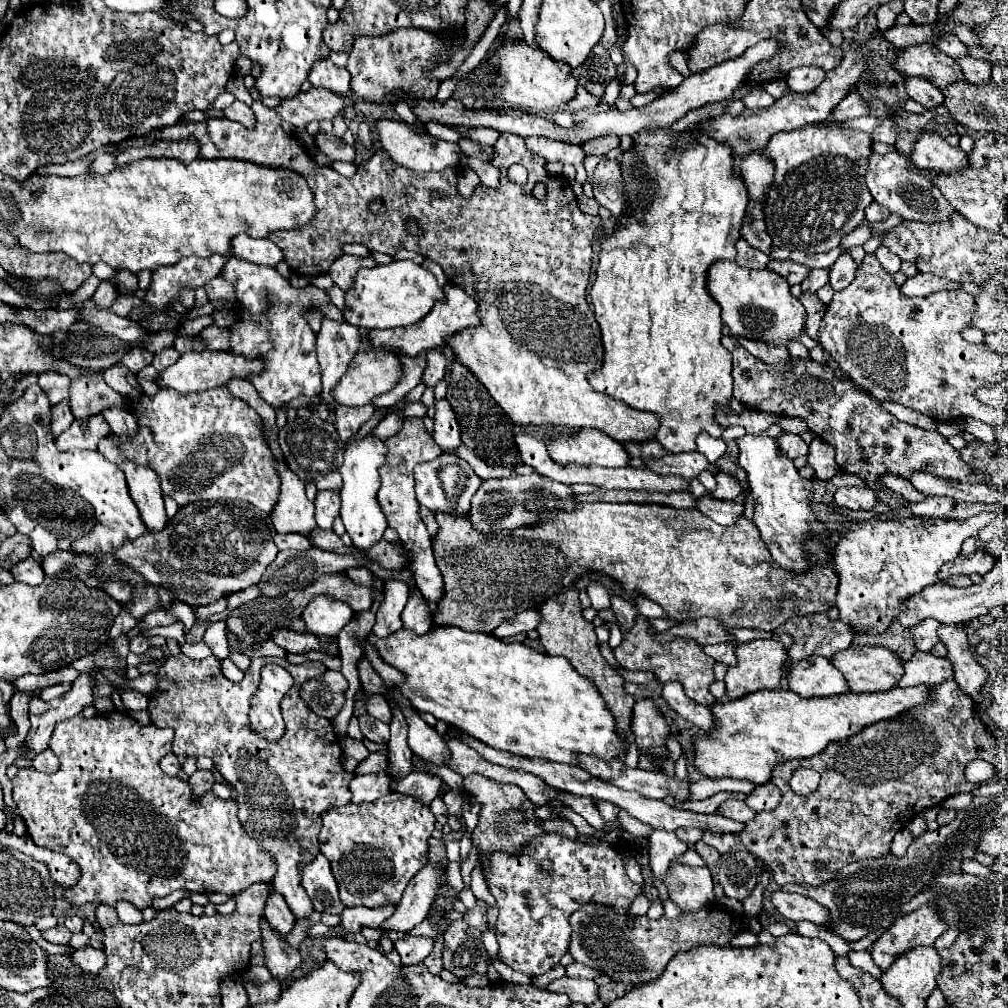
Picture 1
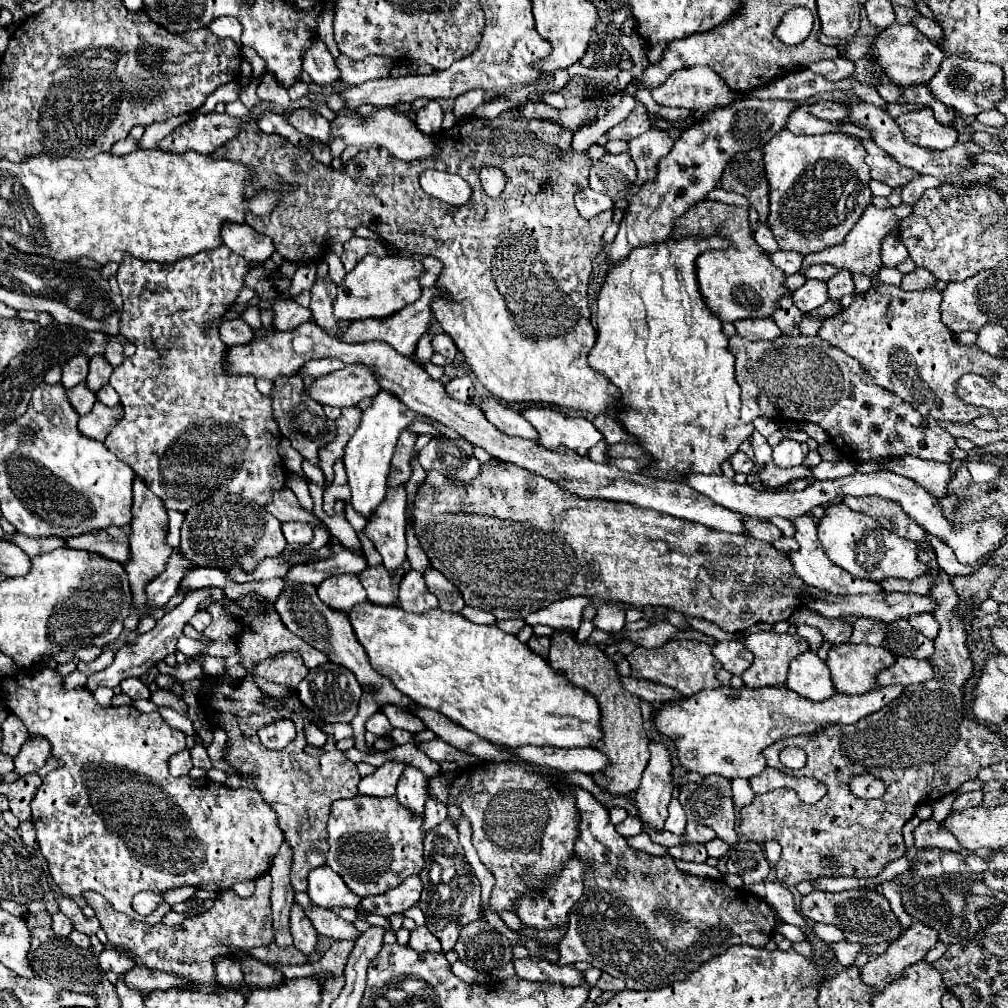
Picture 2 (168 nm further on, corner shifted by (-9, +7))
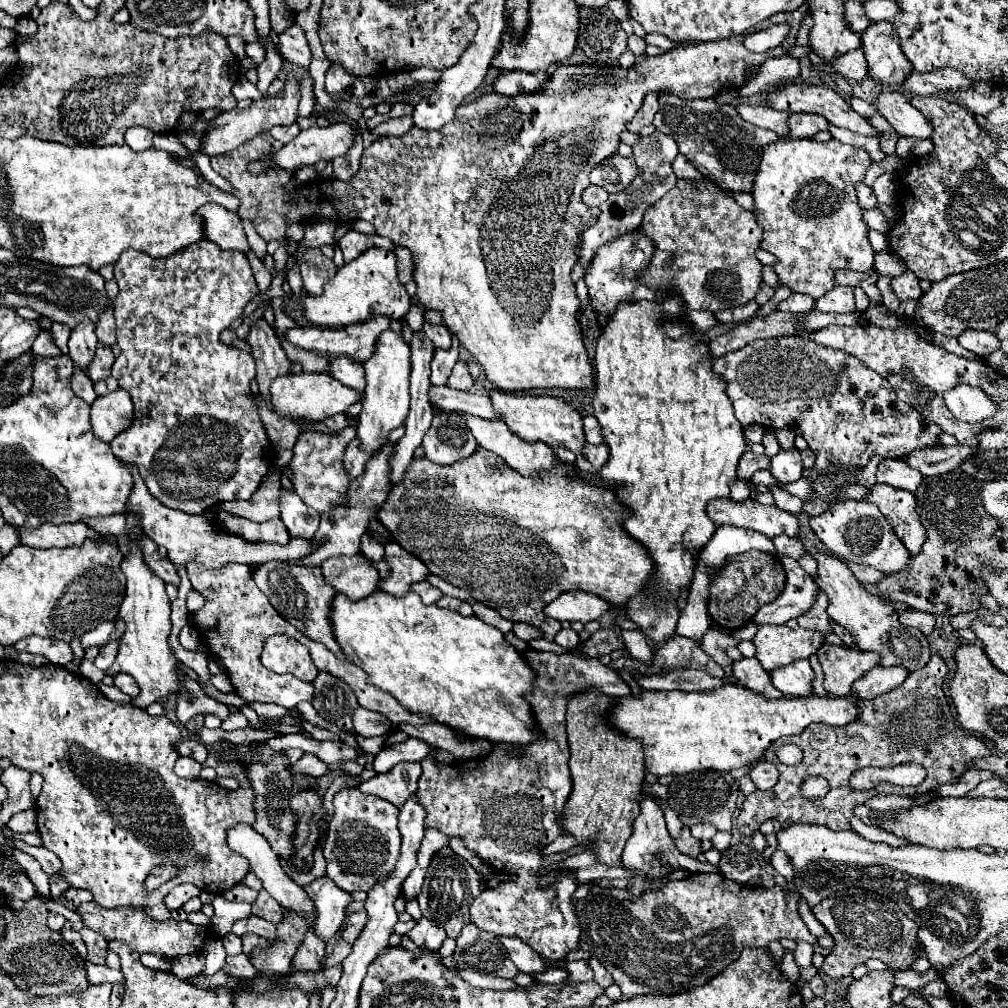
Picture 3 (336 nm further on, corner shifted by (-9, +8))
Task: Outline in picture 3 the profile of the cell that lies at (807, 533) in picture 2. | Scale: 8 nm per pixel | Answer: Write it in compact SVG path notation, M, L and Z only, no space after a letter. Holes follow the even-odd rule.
M818 553L816 561L818 561L816 585L830 599L828 615L830 615L832 621L840 623L842 627L846 627L850 631L850 635L854 637L856 649L878 653L882 667L900 665L908 671L916 671L930 661L928 639L920 631L900 625L892 603L888 603L886 599L880 599L878 595L872 595L866 589L862 589L858 579L852 575L852 571L840 559Z

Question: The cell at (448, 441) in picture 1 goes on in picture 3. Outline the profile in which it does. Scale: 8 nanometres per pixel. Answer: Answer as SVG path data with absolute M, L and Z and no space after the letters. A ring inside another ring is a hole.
M458 359L456 365L454 365L454 371L452 371L450 379L448 379L448 387L458 389L458 391L468 391L472 385L474 385L474 379L470 377L470 371L468 371L466 361Z

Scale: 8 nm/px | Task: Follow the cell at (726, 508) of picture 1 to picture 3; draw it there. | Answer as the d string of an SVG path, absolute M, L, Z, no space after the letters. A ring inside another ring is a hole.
M780 535L780 537L774 537L772 539L774 545L776 545L776 551L778 555L784 555L784 557L790 557L794 561L798 561L804 553L806 553L806 547L800 539L792 539L792 537L786 537L786 535Z

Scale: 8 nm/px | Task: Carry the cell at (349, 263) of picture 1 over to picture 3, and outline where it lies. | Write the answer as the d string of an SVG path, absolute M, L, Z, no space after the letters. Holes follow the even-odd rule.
M350 229L350 231L338 241L338 247L340 247L342 253L344 253L344 261L356 259L360 253L364 253L364 251L370 249L370 247L382 247L382 249L388 249L388 251L394 251L394 249L396 249L396 245L394 245L388 237L364 235L364 233L358 233L358 231L354 231L354 229Z

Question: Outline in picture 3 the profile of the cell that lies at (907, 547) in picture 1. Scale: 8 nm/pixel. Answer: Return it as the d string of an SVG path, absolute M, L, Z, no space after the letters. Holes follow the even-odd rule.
M852 499L838 501L824 515L810 517L810 527L834 555L844 557L848 561L860 561L886 575L900 571L902 567L906 567L910 559L908 549L896 537L896 533L880 513L880 509L868 501L852 501Z

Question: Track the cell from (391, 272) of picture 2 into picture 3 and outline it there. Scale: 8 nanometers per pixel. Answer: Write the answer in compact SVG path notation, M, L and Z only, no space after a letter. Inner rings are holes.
M368 249L350 263L336 269L336 275L326 281L324 293L320 297L306 295L302 299L304 317L316 327L346 327L354 323L364 323L372 317L386 315L390 319L402 319L410 309L410 295L404 285L398 283L396 255L384 249Z

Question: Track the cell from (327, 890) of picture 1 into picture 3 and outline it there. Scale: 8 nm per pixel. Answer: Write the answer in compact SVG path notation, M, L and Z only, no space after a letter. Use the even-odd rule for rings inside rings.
M326 875L312 881L310 885L304 887L308 897L312 899L316 907L316 921L314 921L314 933L328 943L344 923L344 911L346 905L352 901L350 893L340 891Z

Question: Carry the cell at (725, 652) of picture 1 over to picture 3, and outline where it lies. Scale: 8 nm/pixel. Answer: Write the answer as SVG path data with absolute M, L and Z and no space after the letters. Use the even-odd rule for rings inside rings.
M742 659L732 665L732 673L738 679L738 683L750 691L756 691L764 697L780 697L780 691L776 691L768 679L768 673L760 665L758 659Z

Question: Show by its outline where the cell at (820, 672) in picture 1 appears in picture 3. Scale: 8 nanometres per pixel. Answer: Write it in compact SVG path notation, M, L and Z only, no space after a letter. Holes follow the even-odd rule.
M796 661L768 673L772 685L786 697L812 695L812 667L808 661Z

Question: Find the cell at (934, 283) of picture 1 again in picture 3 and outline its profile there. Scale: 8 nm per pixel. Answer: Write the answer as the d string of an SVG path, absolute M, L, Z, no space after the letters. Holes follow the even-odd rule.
M904 271L902 275L894 277L890 281L890 289L892 293L900 299L900 301L908 301L908 299L918 299L922 295L922 289L918 285L918 277L912 275L912 271Z

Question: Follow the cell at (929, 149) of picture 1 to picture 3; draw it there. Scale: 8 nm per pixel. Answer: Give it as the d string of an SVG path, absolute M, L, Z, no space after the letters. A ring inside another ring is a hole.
M882 91L876 95L874 105L876 111L898 131L898 135L916 139L928 139L928 135L932 135L932 125L928 125L928 119L912 107L904 93Z

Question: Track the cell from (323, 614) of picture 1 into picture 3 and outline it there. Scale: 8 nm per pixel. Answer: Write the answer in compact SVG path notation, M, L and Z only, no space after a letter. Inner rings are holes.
M362 553L352 557L330 557L322 563L322 573L326 583L348 595L352 601L376 591L380 581L376 567Z

